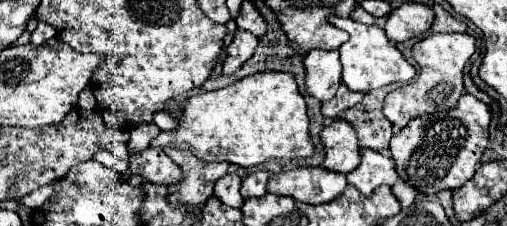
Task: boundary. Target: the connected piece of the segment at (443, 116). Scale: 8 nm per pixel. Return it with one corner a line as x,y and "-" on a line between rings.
464,93
454,109
420,115
390,139
390,153
400,179
414,189
434,195
444,189
462,187
480,165
480,157
488,143
490,109
476,97

